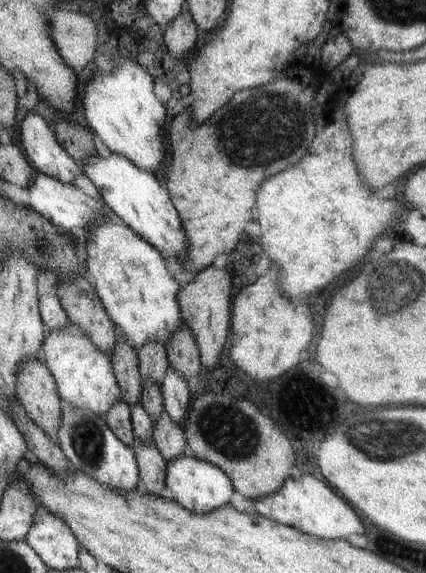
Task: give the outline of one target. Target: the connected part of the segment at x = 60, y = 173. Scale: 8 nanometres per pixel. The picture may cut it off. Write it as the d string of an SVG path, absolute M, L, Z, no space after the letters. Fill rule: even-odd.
M37 109L27 111L20 122L20 142L26 158L35 172L40 171L66 184L74 184L74 178L80 176L83 167L78 165L64 147L56 141L50 124Z

